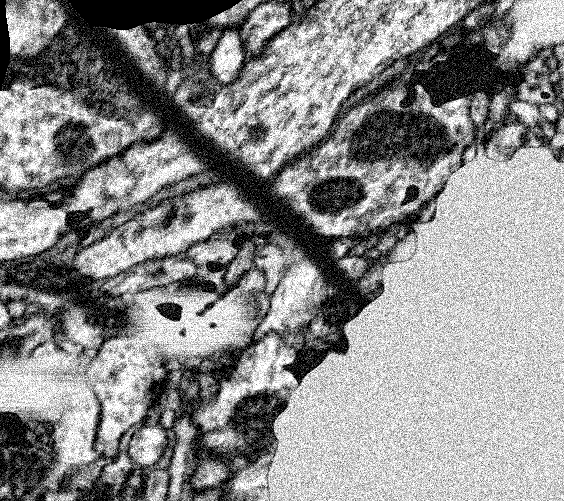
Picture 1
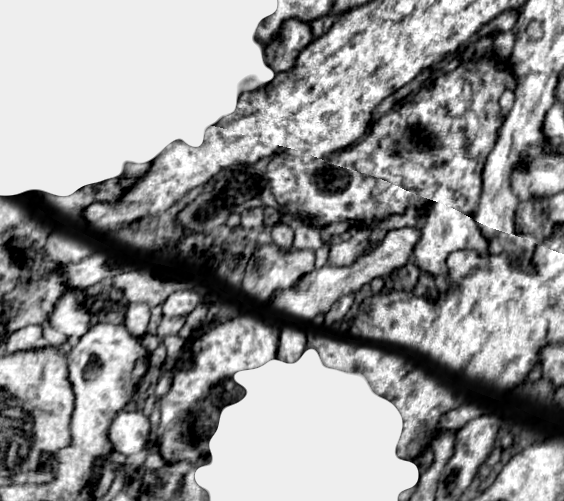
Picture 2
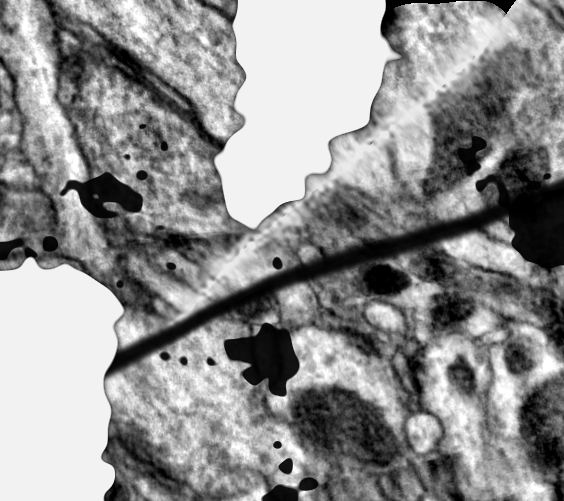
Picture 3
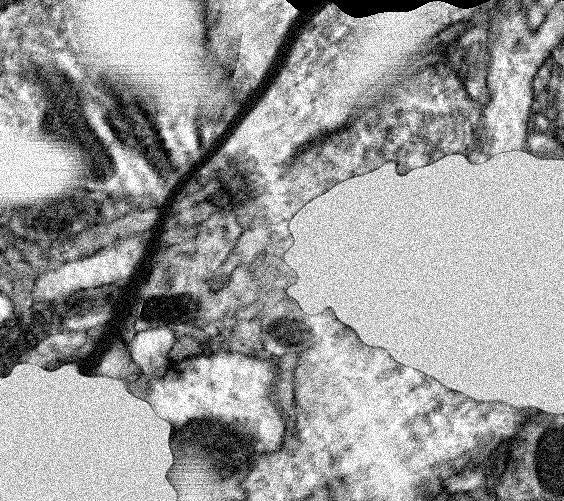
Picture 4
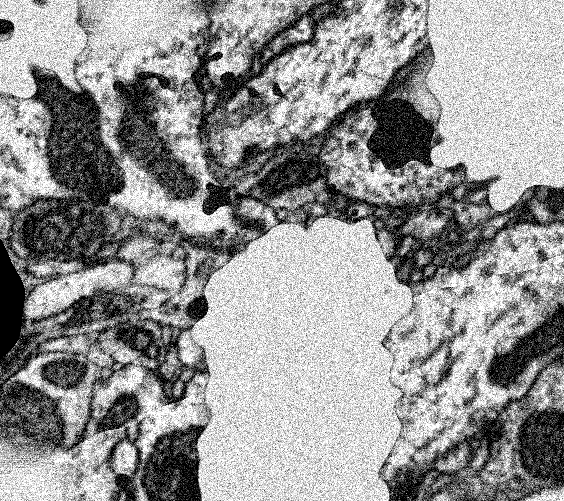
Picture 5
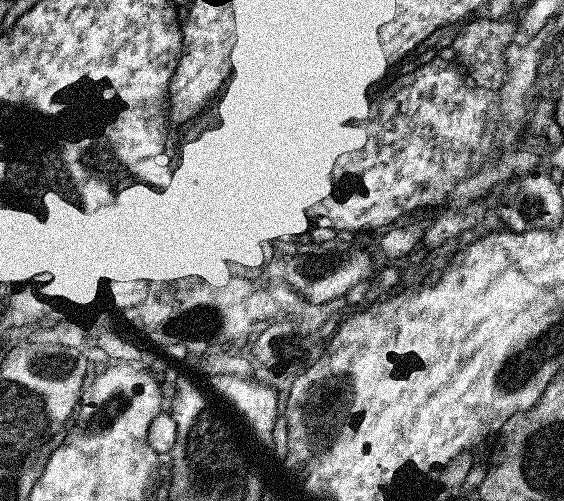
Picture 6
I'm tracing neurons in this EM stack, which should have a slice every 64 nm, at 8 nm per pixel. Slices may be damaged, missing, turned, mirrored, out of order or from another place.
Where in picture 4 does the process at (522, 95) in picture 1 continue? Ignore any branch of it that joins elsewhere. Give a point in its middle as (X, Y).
(542, 77)

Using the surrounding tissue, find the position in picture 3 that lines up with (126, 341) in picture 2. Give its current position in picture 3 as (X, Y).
(431, 346)

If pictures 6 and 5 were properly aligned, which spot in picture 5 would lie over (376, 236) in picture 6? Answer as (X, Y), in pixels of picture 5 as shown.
(411, 215)

